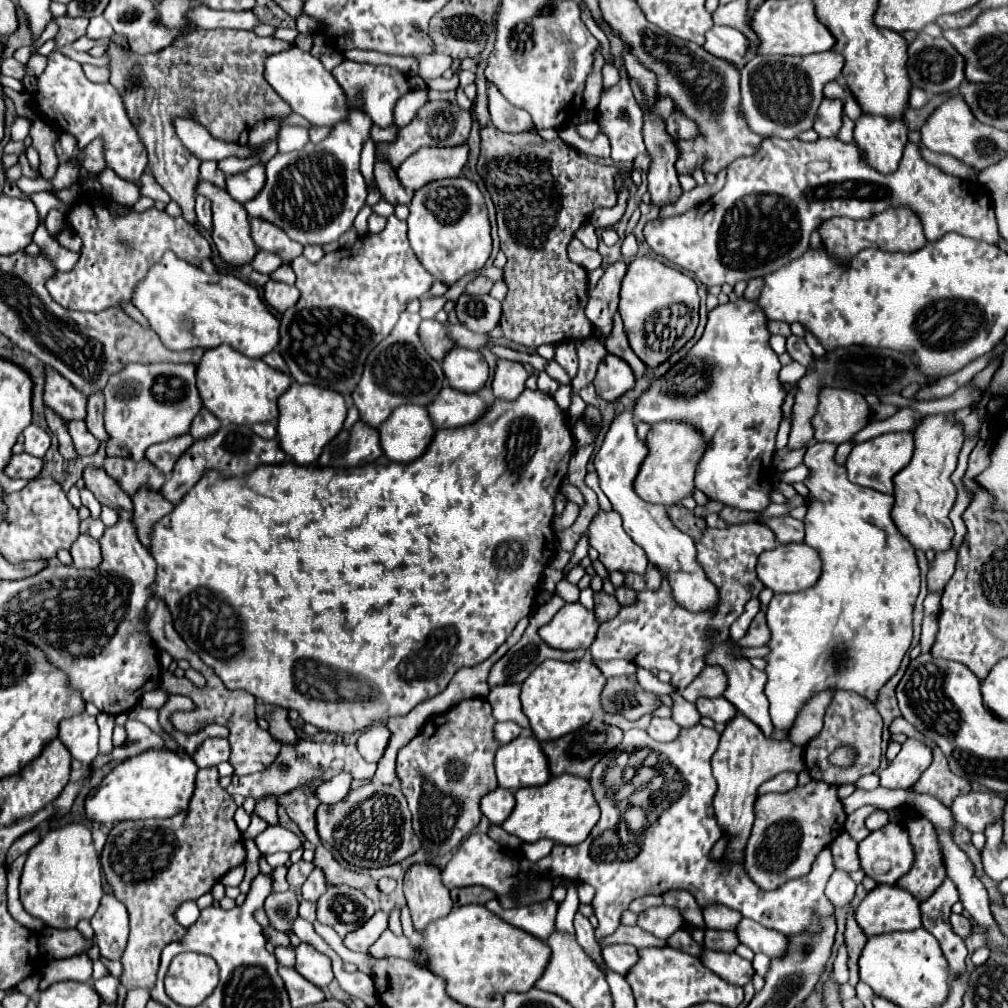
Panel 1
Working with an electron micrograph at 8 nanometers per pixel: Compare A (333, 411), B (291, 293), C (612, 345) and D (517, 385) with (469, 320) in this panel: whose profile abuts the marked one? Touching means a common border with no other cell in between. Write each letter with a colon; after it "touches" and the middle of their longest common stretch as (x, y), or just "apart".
A: apart
B: apart
C: apart
D: apart

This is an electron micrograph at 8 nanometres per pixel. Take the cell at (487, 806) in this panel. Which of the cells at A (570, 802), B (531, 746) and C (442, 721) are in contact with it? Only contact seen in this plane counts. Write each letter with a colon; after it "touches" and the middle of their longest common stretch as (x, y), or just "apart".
A: touches (511, 811)
B: touches (506, 788)
C: touches (482, 798)

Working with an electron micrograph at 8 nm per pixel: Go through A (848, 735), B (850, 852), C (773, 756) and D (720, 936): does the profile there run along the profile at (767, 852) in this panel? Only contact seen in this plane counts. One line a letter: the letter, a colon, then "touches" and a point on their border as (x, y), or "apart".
A: touches (826, 781)
B: touches (836, 836)
C: touches (750, 830)
D: apart

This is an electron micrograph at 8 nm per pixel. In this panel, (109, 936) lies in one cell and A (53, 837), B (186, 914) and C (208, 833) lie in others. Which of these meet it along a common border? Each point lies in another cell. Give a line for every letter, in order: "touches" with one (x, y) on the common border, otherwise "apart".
A: touches (96, 908)
B: apart
C: touches (129, 923)

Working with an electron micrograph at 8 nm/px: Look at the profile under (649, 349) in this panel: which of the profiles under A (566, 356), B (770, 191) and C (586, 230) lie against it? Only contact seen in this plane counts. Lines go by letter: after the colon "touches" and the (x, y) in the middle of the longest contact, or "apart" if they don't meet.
A: apart
B: touches (682, 269)
C: apart

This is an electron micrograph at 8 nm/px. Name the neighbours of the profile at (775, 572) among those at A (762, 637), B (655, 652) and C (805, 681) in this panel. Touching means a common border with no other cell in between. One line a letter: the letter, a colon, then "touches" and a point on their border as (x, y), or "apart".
A: apart
B: touches (757, 563)
C: touches (818, 578)

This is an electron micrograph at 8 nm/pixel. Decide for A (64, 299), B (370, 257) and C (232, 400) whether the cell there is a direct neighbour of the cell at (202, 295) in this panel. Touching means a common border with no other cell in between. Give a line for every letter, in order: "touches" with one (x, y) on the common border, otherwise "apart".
A: touches (159, 261)
B: touches (278, 334)
C: touches (233, 349)

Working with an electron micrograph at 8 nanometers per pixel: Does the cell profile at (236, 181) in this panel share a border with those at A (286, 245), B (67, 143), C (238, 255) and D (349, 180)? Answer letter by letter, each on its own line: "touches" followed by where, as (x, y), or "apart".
A: apart
B: apart
C: touches (233, 197)
D: touches (261, 189)

